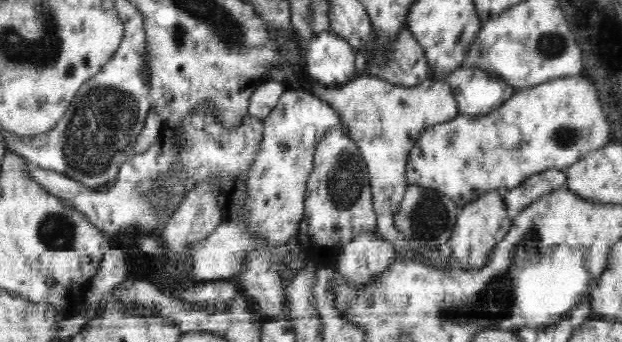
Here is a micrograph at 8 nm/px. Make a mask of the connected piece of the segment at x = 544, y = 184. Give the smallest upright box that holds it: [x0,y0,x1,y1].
[503,169,566,220]

